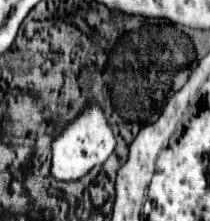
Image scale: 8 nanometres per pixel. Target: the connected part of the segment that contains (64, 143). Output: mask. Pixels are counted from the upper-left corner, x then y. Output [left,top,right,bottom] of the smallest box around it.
[52,102,116,180]

